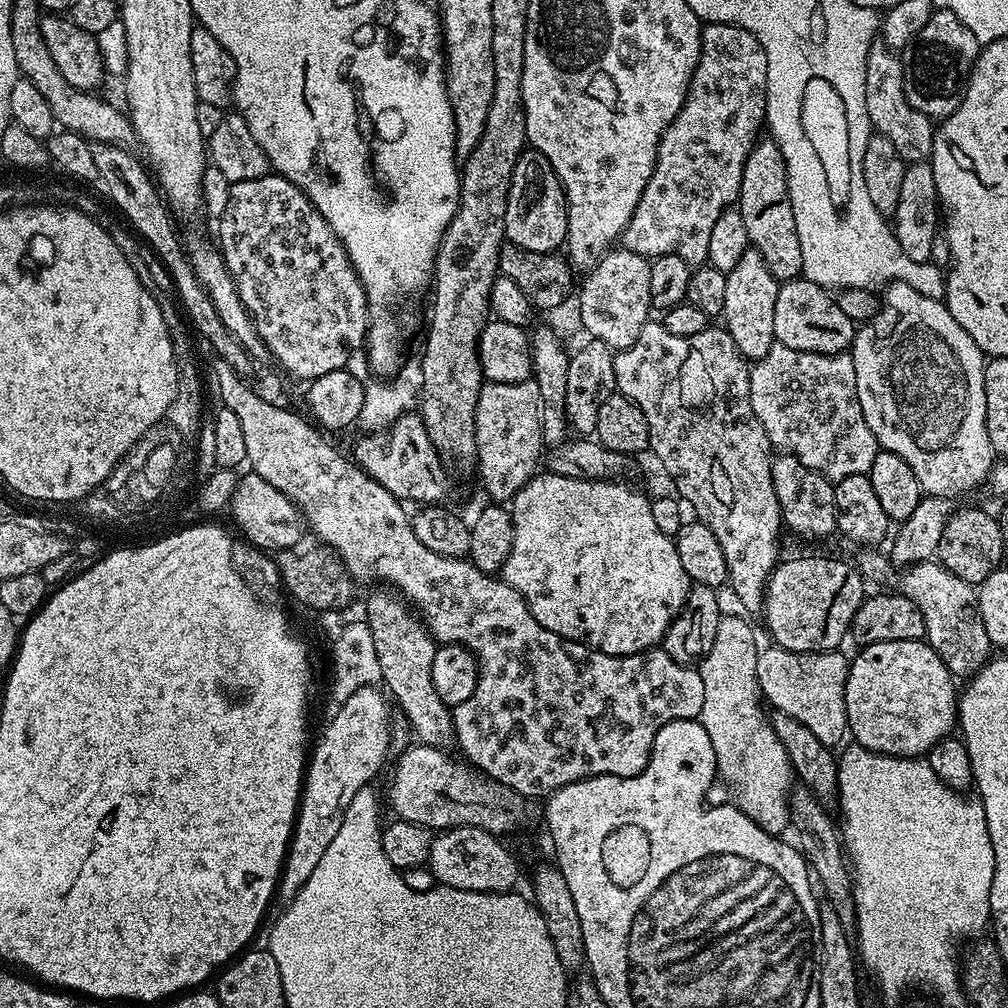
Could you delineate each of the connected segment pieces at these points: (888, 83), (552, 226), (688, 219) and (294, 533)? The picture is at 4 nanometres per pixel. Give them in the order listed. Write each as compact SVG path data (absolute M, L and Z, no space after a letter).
M883 42L873 43L872 49L868 52L868 69L866 70L866 106L868 107L868 118L871 127L877 133L890 142L898 150L898 154L906 162L915 162L917 160L928 160L932 154L932 134L934 131L933 117L922 114L915 103L908 101L908 96L904 93L904 76L906 80L906 68L900 65L900 60L895 51L889 48Z
M526 150L516 159L514 174L508 191L506 202L506 218L504 219L504 239L507 243L531 252L556 252L565 247L568 238L568 200L564 196L564 187L554 174L550 162L535 150Z
M705 23L700 30L700 56L688 83L684 105L669 124L664 126L656 147L656 166L646 182L634 214L622 233L623 247L633 250L707 249L714 222L729 211L740 199L742 170L752 145L761 135L768 111L768 83L766 82L766 54L758 38L750 30L737 24Z
M251 470L245 472L245 476L243 474L237 479L236 488L226 505L227 511L232 511L232 520L237 528L235 531L252 547L259 550L295 549L297 547L295 544L303 538L304 532L306 536L306 525L299 510L290 498L286 498L286 494L270 486L266 478Z

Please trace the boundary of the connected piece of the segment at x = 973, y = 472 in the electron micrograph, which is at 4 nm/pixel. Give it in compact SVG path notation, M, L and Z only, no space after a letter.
M904 282L889 283L883 292L884 300L882 296L876 315L857 327L850 349L866 426L870 426L883 451L898 454L918 474L920 487L927 495L952 498L955 492L968 492L983 485L994 467L986 422L985 353L954 322L954 314L948 312L944 300L926 298L926 294Z

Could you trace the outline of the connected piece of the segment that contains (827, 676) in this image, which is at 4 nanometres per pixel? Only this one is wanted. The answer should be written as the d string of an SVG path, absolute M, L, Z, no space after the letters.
M771 646L772 648L761 647L757 654L757 682L759 684L759 695L765 701L768 700L773 705L771 706L777 712L785 712L790 718L798 718L798 722L802 722L802 726L806 726L806 730L810 730L810 734L814 734L814 738L818 738L818 742L829 746L836 746L843 736L848 732L848 715L846 714L846 678L848 677L848 666L850 663L849 657L843 656L843 651L835 652L791 652L779 646Z

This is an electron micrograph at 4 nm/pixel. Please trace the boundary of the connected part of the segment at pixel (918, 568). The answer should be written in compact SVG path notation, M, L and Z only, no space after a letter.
M935 559L905 567L903 572L899 591L920 607L927 639L932 642L944 640L942 655L950 671L953 674L979 672L993 655L994 645L990 642L990 634L986 634L986 626L982 626L982 618L976 609L976 588L950 574L950 570L946 570Z

